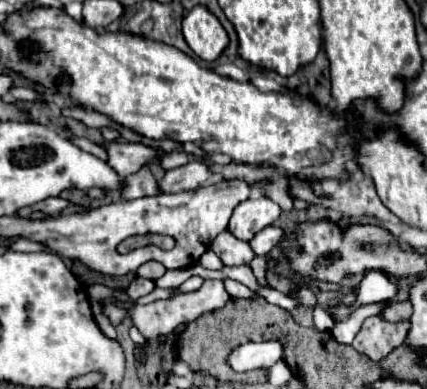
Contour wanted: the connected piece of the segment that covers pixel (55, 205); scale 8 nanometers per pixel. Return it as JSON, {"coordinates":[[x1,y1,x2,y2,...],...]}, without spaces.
{"coordinates":[[50,197,50,199,40,201,38,205,32,205,32,207,28,207,28,209,18,211,18,215,28,217,32,211,42,211,42,213,46,213,46,215,58,215,58,213,62,213,68,205,70,205,70,201,66,201,66,199,62,199,62,197]]}

